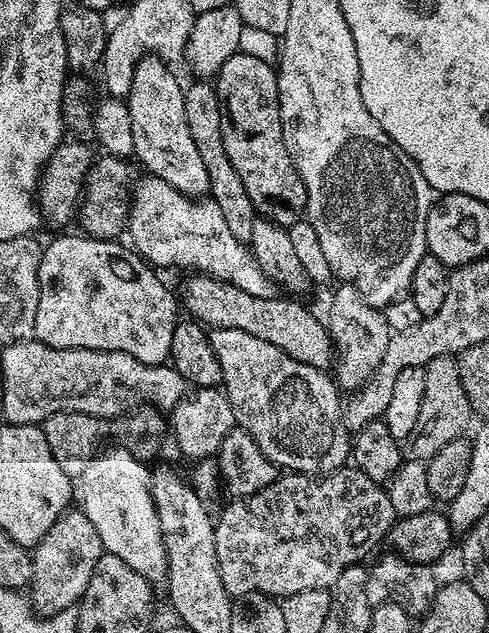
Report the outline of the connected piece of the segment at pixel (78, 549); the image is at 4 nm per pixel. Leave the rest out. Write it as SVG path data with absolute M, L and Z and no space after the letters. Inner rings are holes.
M81 508L65 510L32 550L34 571L28 597L34 613L49 616L77 607L78 599L84 596L84 588L88 588L88 580L92 580L92 568L96 568L103 552L100 535L92 528L92 520L84 516Z

